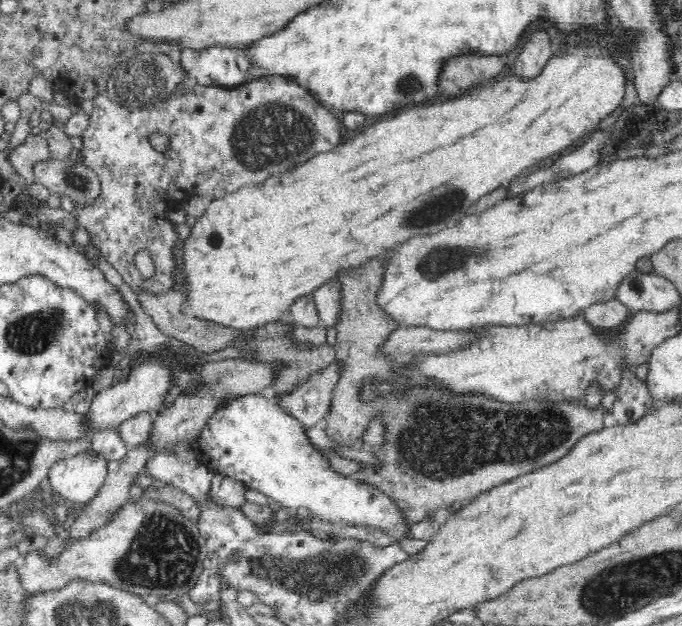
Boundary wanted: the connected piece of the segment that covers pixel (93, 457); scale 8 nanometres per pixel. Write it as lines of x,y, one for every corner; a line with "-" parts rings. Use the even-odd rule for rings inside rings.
88,451
75,457
68,457
56,461
45,474
48,477
48,488
58,494
62,502
73,504
75,502
90,502
103,486
107,473
112,465
96,451

